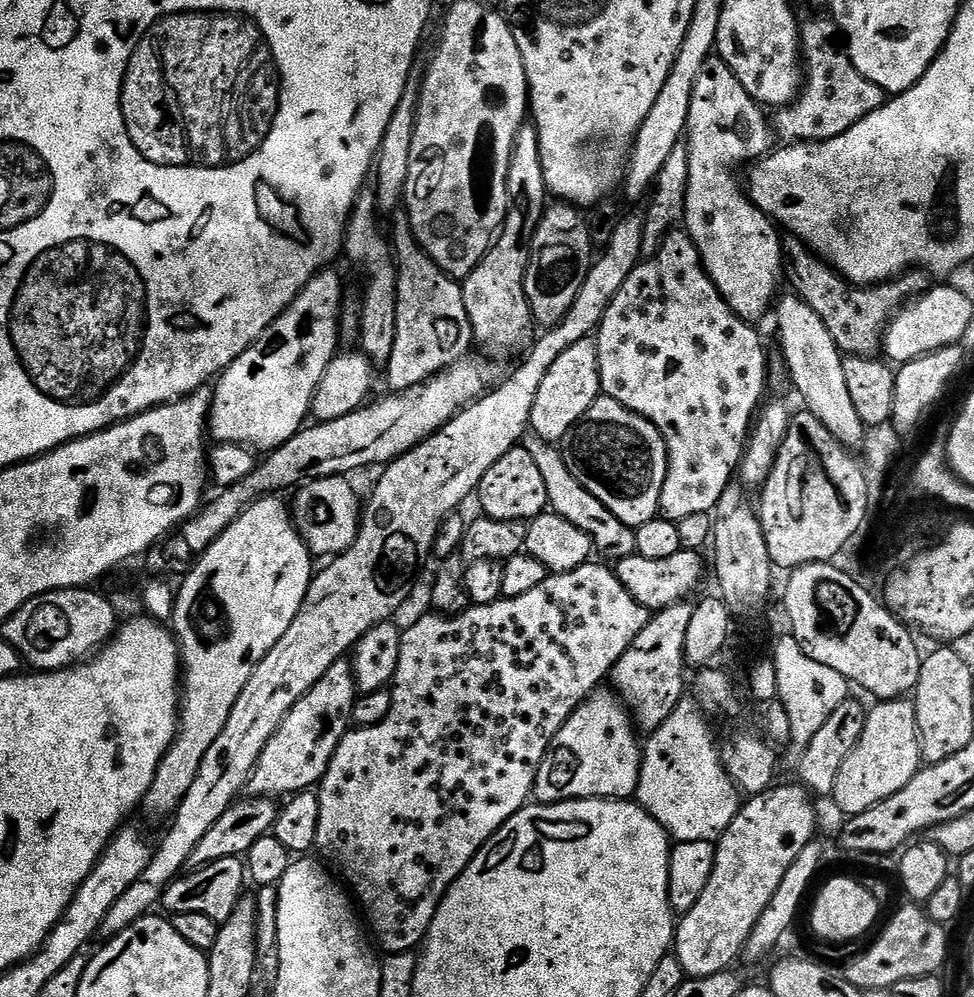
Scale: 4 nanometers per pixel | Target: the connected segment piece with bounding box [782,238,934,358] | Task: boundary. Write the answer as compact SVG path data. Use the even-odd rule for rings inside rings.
M788 238L782 244L782 272L792 283L799 299L805 300L822 318L830 338L845 357L867 356L876 358L881 355L884 346L884 334L891 324L893 316L909 302L915 302L933 287L934 280L923 270L909 270L887 282L871 286L854 286L845 280L832 265L821 260L815 252L808 249L795 238Z

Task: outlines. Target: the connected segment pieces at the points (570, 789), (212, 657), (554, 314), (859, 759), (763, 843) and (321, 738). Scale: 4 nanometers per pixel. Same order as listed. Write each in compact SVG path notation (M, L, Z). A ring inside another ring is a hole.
M604 691L593 692L589 699L578 705L550 742L532 786L535 803L635 797L640 777L642 740L639 740L641 737L623 700L617 697L615 691Z
M273 494L249 504L207 550L199 553L184 585L175 593L170 622L174 624L172 632L177 639L182 665L176 738L168 747L154 774L154 782L144 796L143 811L168 818L180 807L180 801L194 783L206 750L222 734L226 718L230 718L230 710L234 710L234 702L238 702L238 694L242 694L246 682L250 682L258 662L262 662L262 658L274 650L282 634L290 630L290 622L294 622L298 610L304 605L308 588L312 585L314 557L296 529L289 505L280 499L279 495Z
M556 202L553 208L552 205L545 207L532 235L524 289L533 321L539 327L541 324L541 329L553 328L566 318L566 310L574 306L574 298L578 298L578 290L582 290L582 282L586 282L586 274L593 266L592 232L583 215L585 213L571 203Z
M903 698L876 702L872 705L873 708L867 709L868 717L862 734L854 750L850 750L846 762L842 762L838 770L838 782L834 782L834 790L830 793L830 800L833 800L848 818L870 810L878 802L890 798L890 794L898 794L898 790L902 790L902 786L906 786L906 782L910 782L910 778L914 778L922 767L915 703L911 699Z
M796 782L784 784L781 788L771 788L757 791L760 793L749 804L747 801L741 807L723 836L719 837L710 882L706 890L702 890L702 898L698 898L698 902L688 912L683 913L679 921L674 937L674 955L683 966L685 977L713 976L725 971L731 965L728 963L735 956L741 955L752 927L758 922L762 910L768 908L770 898L774 898L774 890L778 890L782 878L786 878L798 854L802 854L805 846L813 843L816 808L812 805L813 797L808 789Z
M347 659L334 662L308 693L286 714L277 732L264 748L247 783L247 793L256 798L290 796L315 787L323 779L334 750L349 731L352 707L358 689L353 665Z

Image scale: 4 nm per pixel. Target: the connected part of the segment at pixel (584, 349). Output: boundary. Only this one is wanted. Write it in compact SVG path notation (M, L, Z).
M595 339L574 342L574 346L570 346L570 350L563 352L558 362L554 362L550 370L546 370L546 378L542 378L542 386L538 386L538 398L534 398L532 407L531 431L547 444L563 441L600 395L602 393Z

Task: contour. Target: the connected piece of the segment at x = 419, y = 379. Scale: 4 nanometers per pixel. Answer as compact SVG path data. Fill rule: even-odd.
M403 230L394 236L396 262L396 289L398 290L398 330L394 334L394 350L390 354L386 371L392 392L402 392L422 384L431 376L437 376L445 368L451 368L465 359L468 347L473 347L472 327L464 305L464 289L453 277L448 276L420 248L411 231Z

